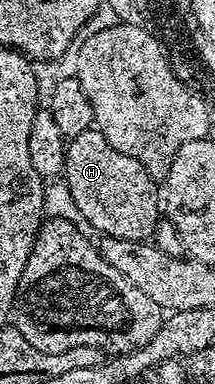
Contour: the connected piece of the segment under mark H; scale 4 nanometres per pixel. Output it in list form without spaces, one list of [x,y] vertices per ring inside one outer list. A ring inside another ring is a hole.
[[[96,127],[88,128],[66,143],[64,180],[78,214],[101,236],[148,241],[162,219],[163,204],[159,199],[158,181],[149,176],[145,167],[135,162],[135,158],[119,154],[119,150],[115,150],[115,146],[111,146],[111,142],[107,142],[107,138],[103,138],[103,134]]]

